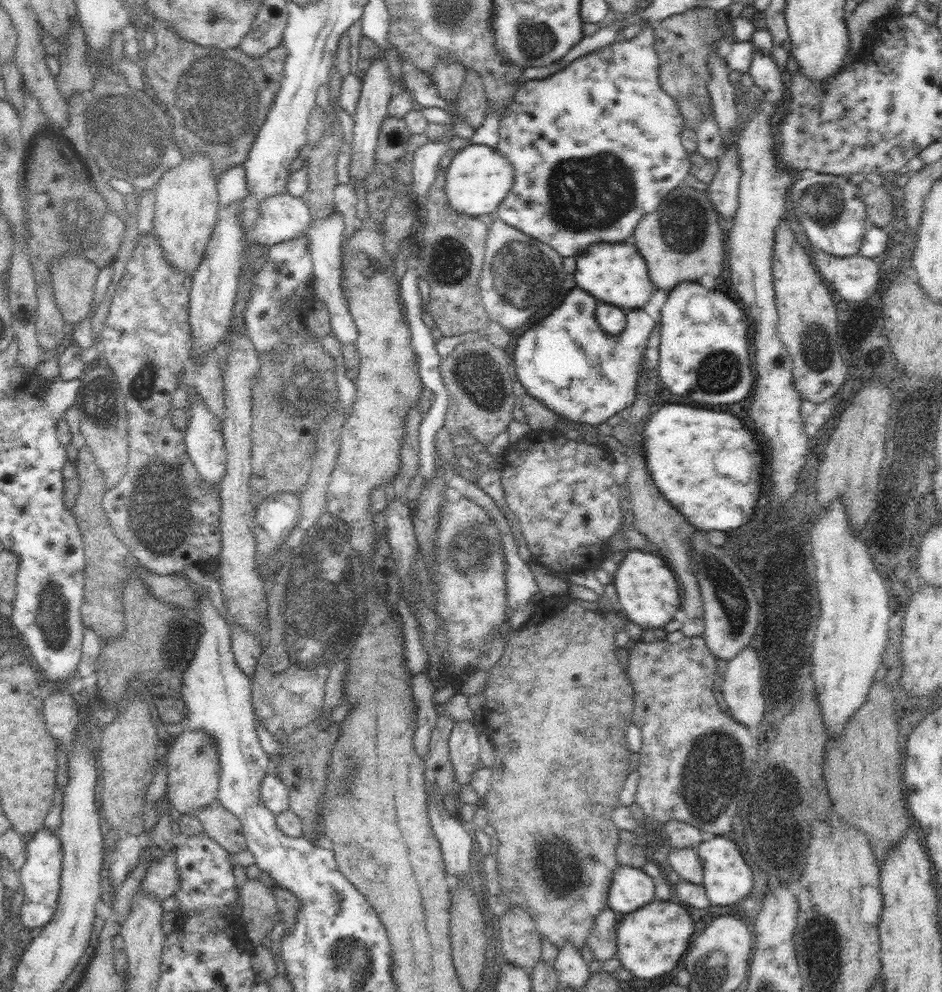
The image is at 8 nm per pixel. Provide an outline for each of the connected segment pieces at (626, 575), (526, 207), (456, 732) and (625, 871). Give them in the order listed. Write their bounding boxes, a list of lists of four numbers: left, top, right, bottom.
[[612,549,681,630],[496,25,689,258],[449,721,481,788],[608,865,655,915]]

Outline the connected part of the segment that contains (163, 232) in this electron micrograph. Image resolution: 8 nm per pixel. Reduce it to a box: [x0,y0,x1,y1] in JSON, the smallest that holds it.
[153,153,220,276]

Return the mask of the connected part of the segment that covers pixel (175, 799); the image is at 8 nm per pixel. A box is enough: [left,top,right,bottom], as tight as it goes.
[165,729,220,815]

